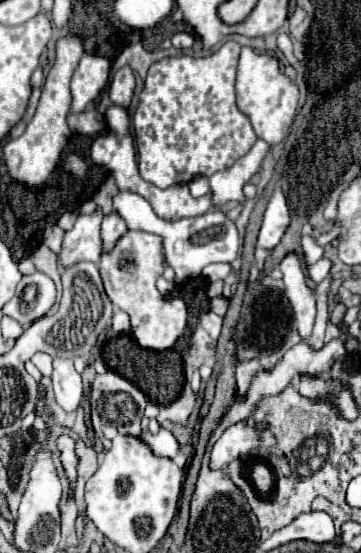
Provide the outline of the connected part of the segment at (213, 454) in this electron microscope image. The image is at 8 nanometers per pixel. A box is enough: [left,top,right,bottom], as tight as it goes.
[210,419,274,469]

